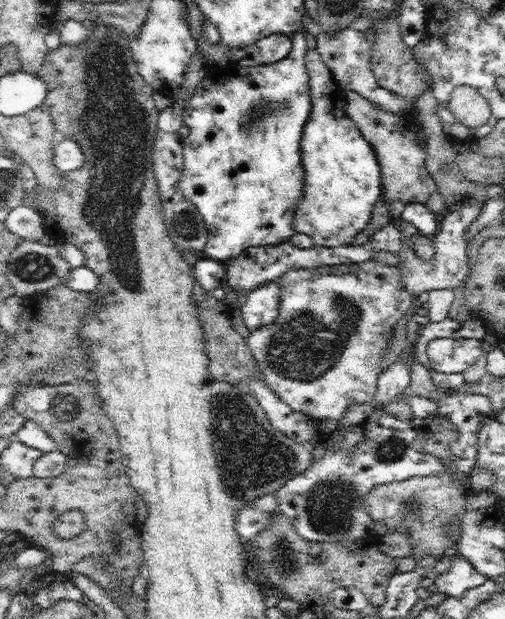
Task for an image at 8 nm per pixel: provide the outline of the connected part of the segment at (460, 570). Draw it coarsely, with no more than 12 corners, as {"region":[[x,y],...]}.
{"region":[[465,557],[439,575],[437,592],[461,599],[488,577]]}

